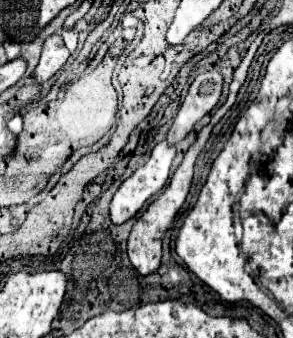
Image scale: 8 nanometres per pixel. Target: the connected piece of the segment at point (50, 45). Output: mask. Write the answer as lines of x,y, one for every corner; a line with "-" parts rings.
54,34
50,36
48,40
44,40
44,46
42,46
42,56
40,56
40,62
32,74
34,82
36,84
44,84
46,80
50,80
68,60
70,52
68,48
64,46
62,42
62,36

